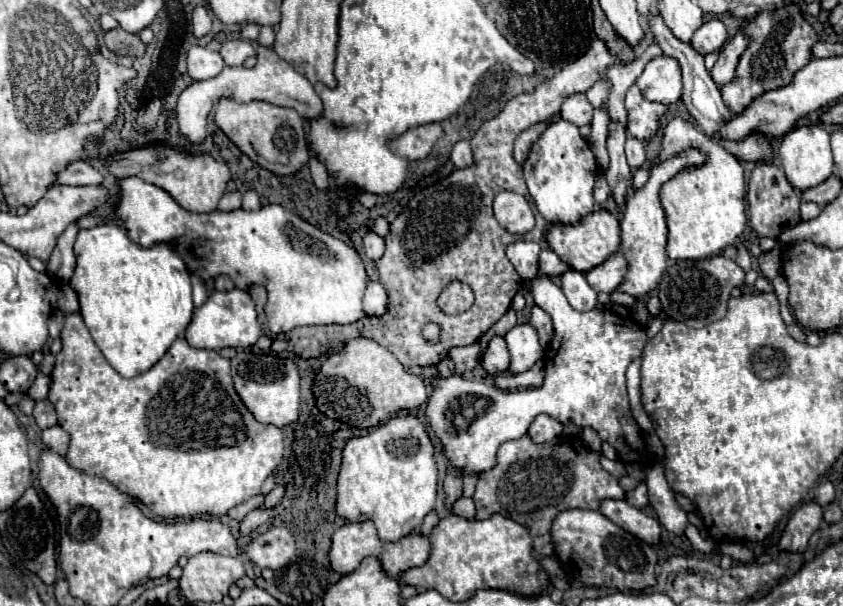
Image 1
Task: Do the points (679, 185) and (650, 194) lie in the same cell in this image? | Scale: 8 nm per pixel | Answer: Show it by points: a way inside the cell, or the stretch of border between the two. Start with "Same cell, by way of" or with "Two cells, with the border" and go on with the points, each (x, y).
Two cells, with the border (687, 167), (678, 172), (673, 178), (670, 178), (668, 182), (662, 184), (662, 188), (660, 188), (660, 204), (662, 204), (664, 211)

